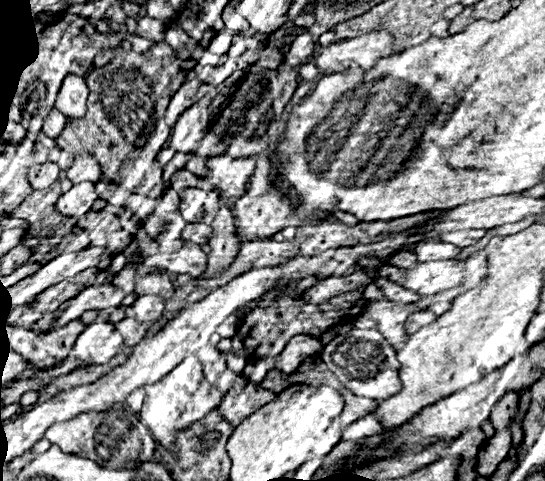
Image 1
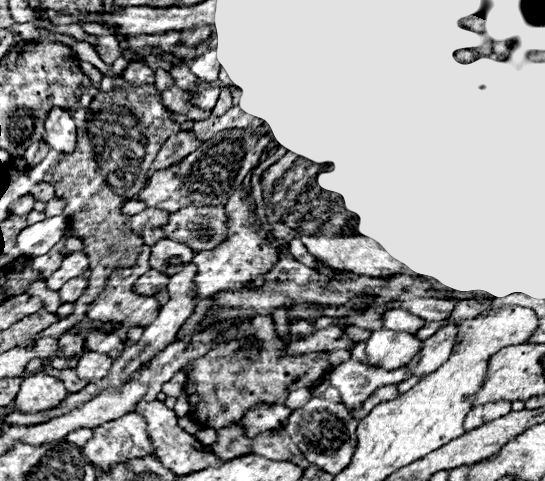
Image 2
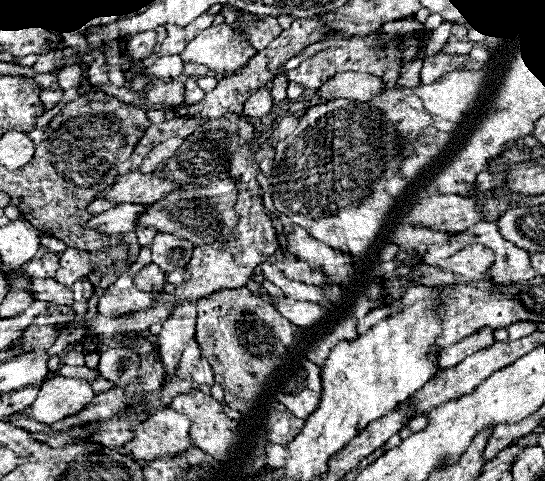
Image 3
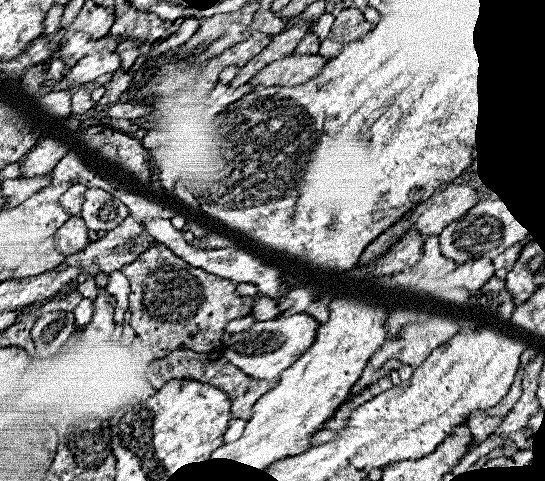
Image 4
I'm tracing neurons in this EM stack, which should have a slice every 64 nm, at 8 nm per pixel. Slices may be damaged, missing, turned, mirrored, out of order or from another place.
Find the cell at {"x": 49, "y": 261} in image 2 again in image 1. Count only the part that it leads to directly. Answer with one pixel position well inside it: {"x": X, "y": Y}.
{"x": 89, "y": 221}

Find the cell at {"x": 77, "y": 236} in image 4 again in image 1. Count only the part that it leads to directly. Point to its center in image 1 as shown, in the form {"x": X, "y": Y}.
{"x": 196, "y": 232}

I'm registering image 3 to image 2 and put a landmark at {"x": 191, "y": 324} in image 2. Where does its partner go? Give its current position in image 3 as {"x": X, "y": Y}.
{"x": 203, "y": 316}

